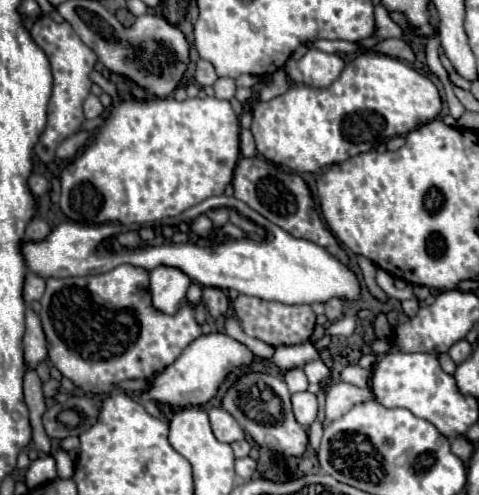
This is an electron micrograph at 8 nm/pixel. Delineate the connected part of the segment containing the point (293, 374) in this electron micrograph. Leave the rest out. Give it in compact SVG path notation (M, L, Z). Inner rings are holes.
M302 368L286 370L284 372L284 380L286 380L286 384L288 384L288 388L290 388L292 394L294 392L304 392L308 388L308 378L306 378L306 374L304 374Z

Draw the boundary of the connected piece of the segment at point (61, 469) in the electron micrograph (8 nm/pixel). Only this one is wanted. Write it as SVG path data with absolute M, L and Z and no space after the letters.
M62 448L54 450L54 458L56 458L56 466L58 466L58 476L62 478L72 478L74 474L74 462L70 458L70 454Z

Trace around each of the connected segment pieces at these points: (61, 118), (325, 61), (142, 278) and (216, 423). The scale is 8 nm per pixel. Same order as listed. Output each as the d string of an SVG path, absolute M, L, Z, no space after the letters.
M38 18L30 30L32 40L44 50L44 54L50 60L52 66L52 74L54 74L54 88L52 88L52 96L50 96L50 104L48 104L48 122L44 132L40 134L40 142L34 148L34 154L42 160L42 162L52 162L56 156L56 146L70 134L78 132L80 126L84 124L84 112L82 112L82 102L86 100L86 96L90 94L90 70L94 68L94 64L98 62L98 56L78 38L78 34L72 30L72 26L68 22L54 22L54 20L44 20Z
M310 48L298 62L290 58L284 66L290 80L312 88L328 88L340 76L342 68L344 62L340 56L326 54L316 48Z
M120 264L98 276L46 280L38 314L48 342L48 360L82 392L108 396L124 380L148 380L172 364L194 336L202 334L186 298L172 316L152 306L148 278L150 272L144 268Z
M212 408L208 412L208 416L210 416L212 432L220 442L232 444L236 440L244 440L244 430L240 428L240 424L224 408Z

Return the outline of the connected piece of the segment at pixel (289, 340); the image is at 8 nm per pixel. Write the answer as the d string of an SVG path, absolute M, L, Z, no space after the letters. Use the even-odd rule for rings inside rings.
M240 294L234 300L234 312L242 324L242 330L248 336L258 338L270 346L308 342L316 326L316 314L312 312L310 306L288 306L282 302L268 302L268 300L260 300L260 298L244 296L244 294Z

